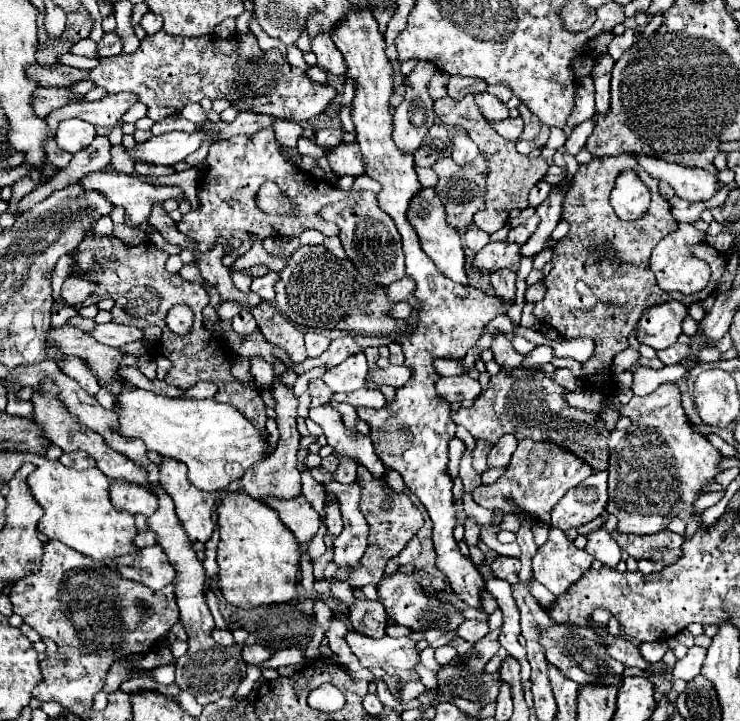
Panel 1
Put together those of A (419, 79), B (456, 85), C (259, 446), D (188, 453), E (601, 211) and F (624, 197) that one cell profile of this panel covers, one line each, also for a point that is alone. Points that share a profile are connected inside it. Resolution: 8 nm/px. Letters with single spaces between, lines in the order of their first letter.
A
B
C D
E
F

